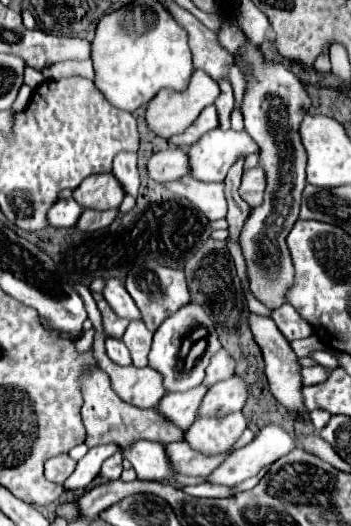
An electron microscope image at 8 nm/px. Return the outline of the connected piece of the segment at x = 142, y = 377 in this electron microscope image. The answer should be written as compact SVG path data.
M93 324L95 340L93 340L93 356L97 360L97 366L105 370L111 378L113 390L127 400L129 404L137 404L139 408L153 408L159 404L159 400L165 396L165 386L161 380L161 374L149 366L135 368L135 366L117 366L113 360L109 360L105 352L105 332L103 324Z

